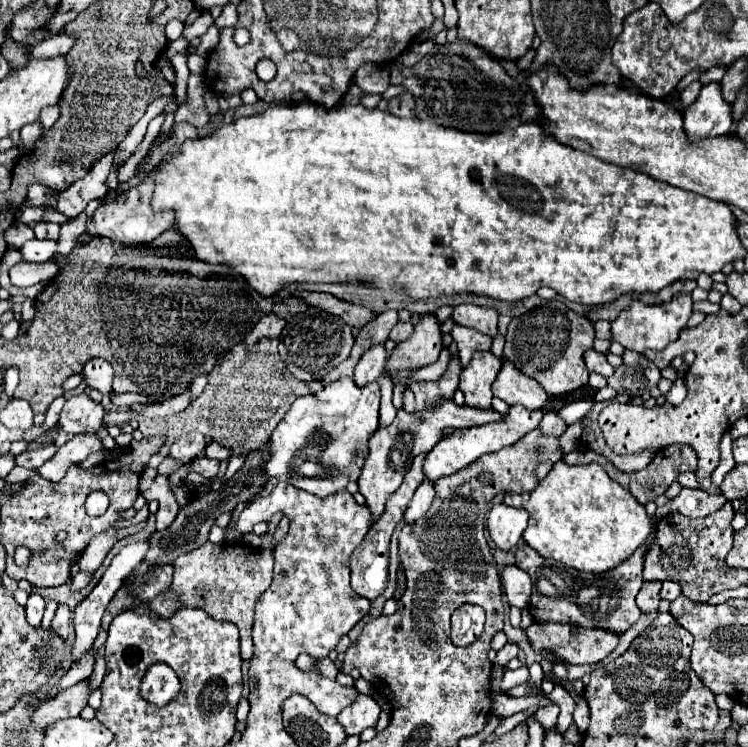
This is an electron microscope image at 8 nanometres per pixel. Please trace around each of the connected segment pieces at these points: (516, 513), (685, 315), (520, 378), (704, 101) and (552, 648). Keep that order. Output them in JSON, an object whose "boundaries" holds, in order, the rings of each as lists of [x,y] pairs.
{"boundaries":[[[[506,503],[492,505],[488,513],[490,537],[504,551],[514,549],[514,545],[522,539],[526,525],[528,525],[528,513],[524,509],[508,507]]],[[[678,293],[668,303],[660,305],[646,305],[642,301],[634,301],[628,309],[620,311],[618,319],[612,321],[612,337],[610,341],[618,341],[630,351],[644,353],[648,349],[664,349],[672,341],[678,339],[680,331],[686,327],[688,319],[692,315],[692,297],[690,293]]],[[[504,361],[498,373],[492,385],[492,393],[494,397],[506,401],[508,405],[524,405],[530,411],[542,409],[548,399],[544,389],[538,385],[538,381],[534,381],[532,377],[526,377],[508,361]]],[[[706,83],[698,99],[684,109],[684,125],[690,137],[716,137],[732,127],[732,105],[722,99],[720,83]]],[[[532,623],[526,629],[526,637],[536,653],[550,657],[552,663],[568,663],[568,665],[598,663],[606,659],[618,645],[618,633],[606,629],[582,629],[576,625],[562,625],[562,623]]]]}

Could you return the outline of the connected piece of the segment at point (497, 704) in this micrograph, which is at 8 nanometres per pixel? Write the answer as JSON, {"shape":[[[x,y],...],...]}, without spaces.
{"shape":[[[492,693],[492,713],[498,717],[510,717],[534,705],[550,705],[548,697],[510,697],[506,693]]]}

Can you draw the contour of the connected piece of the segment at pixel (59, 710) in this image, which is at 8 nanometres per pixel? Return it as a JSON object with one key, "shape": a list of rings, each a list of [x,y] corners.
{"shape":[[[90,677],[78,681],[76,685],[60,691],[54,699],[46,701],[34,713],[34,723],[40,725],[42,729],[46,729],[54,721],[76,717],[88,705],[88,697],[90,697]]]}

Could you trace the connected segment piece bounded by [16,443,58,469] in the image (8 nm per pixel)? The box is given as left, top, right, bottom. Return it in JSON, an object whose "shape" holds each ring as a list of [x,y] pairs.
{"shape":[[[52,443],[52,445],[44,445],[44,447],[38,447],[38,449],[30,449],[30,451],[24,451],[16,457],[16,463],[20,467],[26,467],[26,469],[38,469],[40,465],[44,465],[46,461],[50,461],[54,457],[54,453],[58,451],[58,447]]]}

